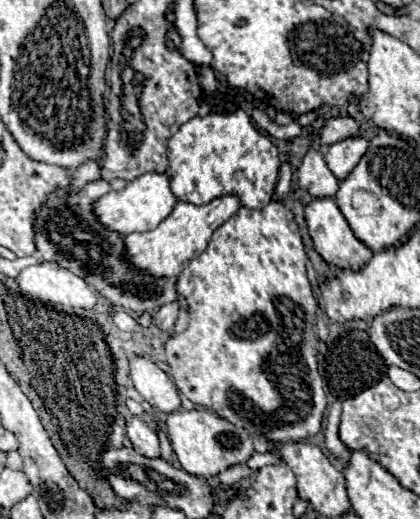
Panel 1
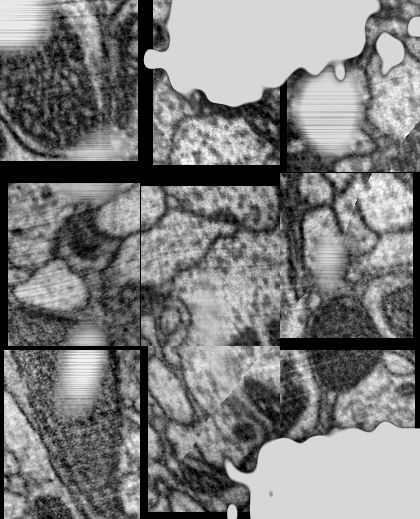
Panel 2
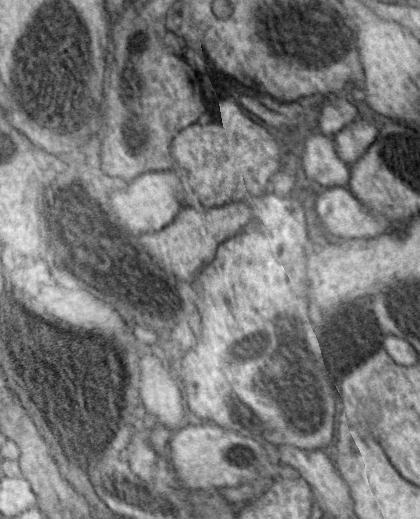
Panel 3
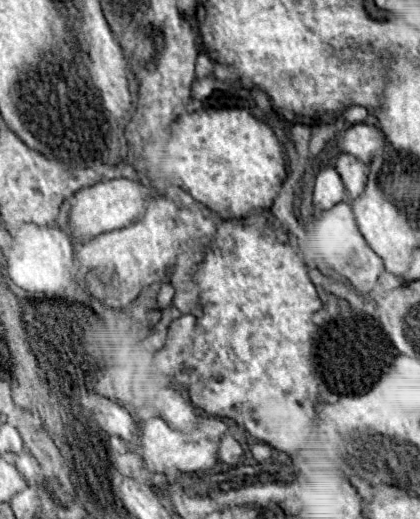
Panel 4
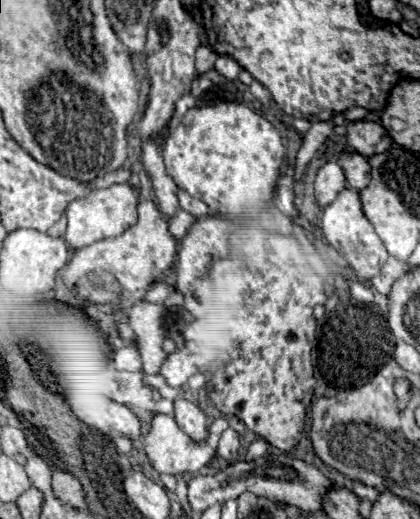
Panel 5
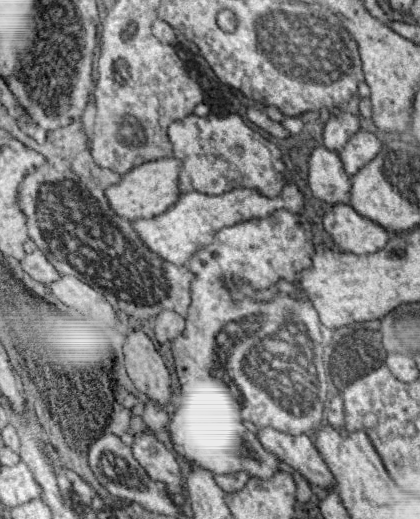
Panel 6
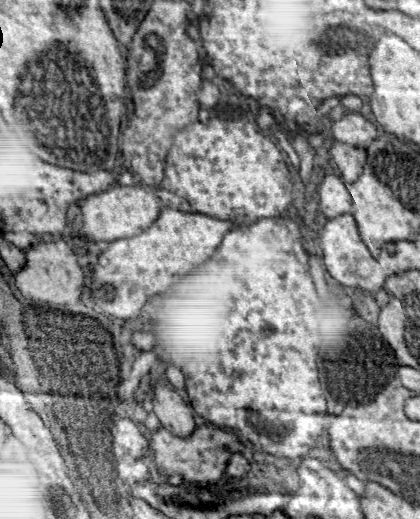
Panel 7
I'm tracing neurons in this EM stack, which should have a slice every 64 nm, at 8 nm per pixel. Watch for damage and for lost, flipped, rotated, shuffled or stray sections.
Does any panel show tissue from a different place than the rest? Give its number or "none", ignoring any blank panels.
none

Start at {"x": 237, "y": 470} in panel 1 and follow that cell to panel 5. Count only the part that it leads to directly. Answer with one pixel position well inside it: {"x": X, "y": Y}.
{"x": 229, "y": 444}

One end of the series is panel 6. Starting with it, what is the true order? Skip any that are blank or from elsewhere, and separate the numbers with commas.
6, 3, 1, 2, 7, 4, 5

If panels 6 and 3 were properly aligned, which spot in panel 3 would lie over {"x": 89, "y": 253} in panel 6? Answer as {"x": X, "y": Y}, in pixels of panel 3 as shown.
{"x": 99, "y": 266}

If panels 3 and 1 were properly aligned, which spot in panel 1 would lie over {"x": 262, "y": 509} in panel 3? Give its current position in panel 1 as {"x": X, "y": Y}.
{"x": 248, "y": 499}

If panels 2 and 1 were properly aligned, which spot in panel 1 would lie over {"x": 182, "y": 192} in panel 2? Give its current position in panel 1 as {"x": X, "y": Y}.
{"x": 184, "y": 186}

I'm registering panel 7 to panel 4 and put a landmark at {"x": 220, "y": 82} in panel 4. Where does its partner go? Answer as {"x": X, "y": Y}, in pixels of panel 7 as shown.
{"x": 225, "y": 92}

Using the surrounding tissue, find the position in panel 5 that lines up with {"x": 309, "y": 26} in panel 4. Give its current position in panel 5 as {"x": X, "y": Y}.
{"x": 306, "y": 27}

